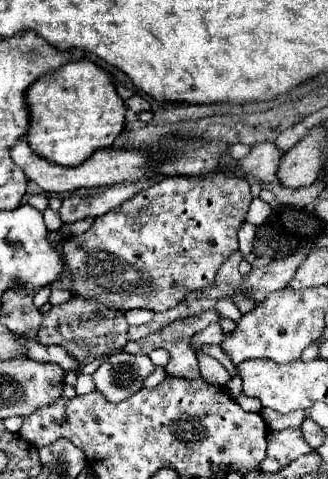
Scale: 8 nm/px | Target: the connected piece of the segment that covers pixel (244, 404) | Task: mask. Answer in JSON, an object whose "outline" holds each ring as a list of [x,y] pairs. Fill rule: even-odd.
{"outline":[[[239,394],[239,396],[235,398],[235,402],[237,402],[241,408],[251,410],[251,412],[261,412],[261,408],[263,408],[257,398],[251,398],[251,396],[245,396],[245,394]]]}

